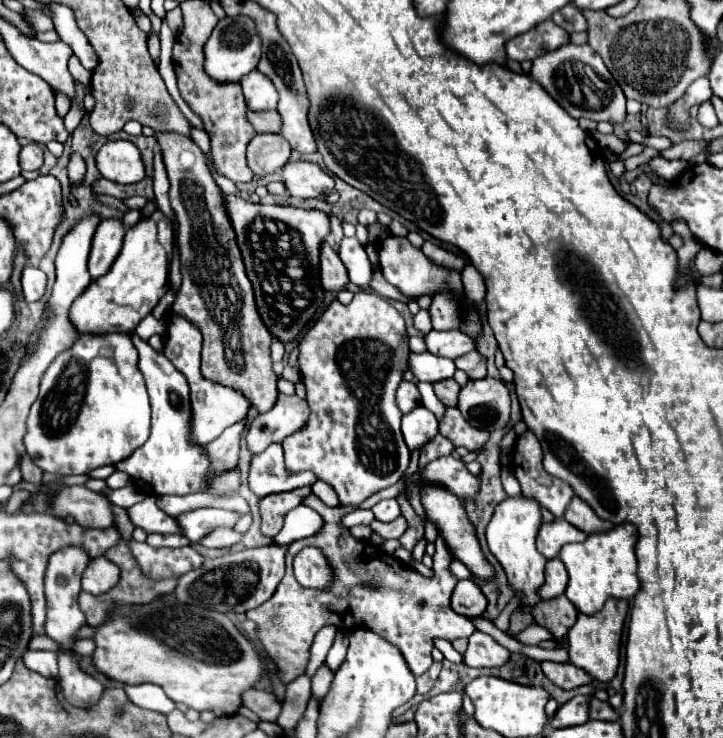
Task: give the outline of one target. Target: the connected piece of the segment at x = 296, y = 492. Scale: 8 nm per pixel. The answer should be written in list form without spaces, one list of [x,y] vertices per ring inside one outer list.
[[[299,487],[299,489],[293,489],[289,493],[275,493],[275,495],[269,495],[265,499],[261,499],[259,507],[261,507],[261,531],[265,535],[271,535],[275,537],[281,527],[283,527],[283,521],[285,521],[285,515],[299,507],[303,503],[305,497],[311,495],[311,487]]]

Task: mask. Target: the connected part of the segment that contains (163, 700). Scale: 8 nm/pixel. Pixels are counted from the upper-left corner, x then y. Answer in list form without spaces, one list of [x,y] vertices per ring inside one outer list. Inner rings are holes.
[[[123,685],[127,697],[131,703],[135,703],[137,707],[143,709],[151,709],[151,711],[159,711],[159,713],[169,713],[175,709],[175,703],[169,701],[169,697],[165,695],[165,691],[161,691],[161,687],[157,685]]]

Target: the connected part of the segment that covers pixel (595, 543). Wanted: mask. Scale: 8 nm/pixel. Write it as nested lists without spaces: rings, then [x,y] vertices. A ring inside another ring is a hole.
[[[625,523],[613,527],[607,533],[589,535],[583,543],[565,545],[565,549],[561,549],[559,559],[565,563],[569,573],[569,585],[565,595],[577,607],[579,613],[593,615],[605,605],[609,597],[631,601],[639,593],[641,583],[637,577],[635,545],[637,545],[637,529]]]

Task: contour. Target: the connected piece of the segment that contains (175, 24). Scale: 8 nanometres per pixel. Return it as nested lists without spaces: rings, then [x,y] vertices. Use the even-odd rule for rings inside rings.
[[[177,7],[177,9],[173,9],[173,11],[167,11],[167,25],[171,27],[171,31],[173,31],[173,35],[177,35],[179,31],[181,31],[181,9]]]

